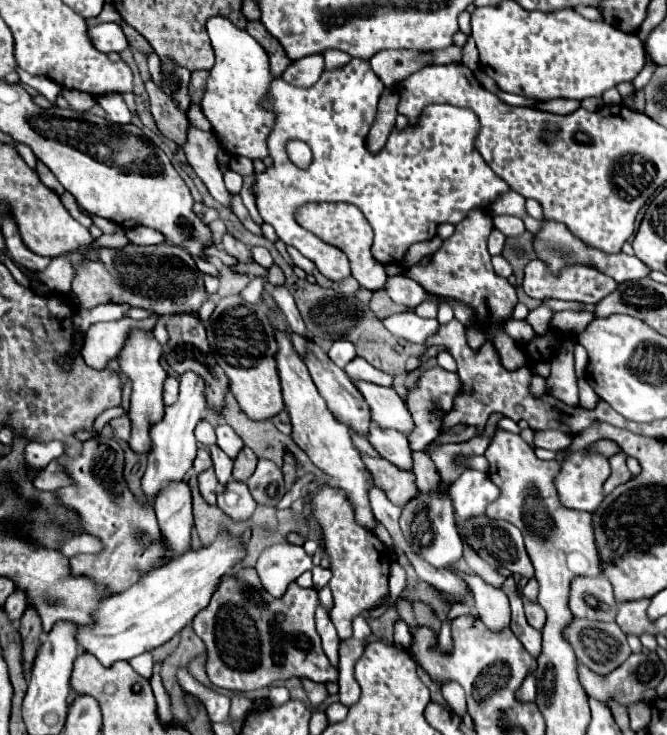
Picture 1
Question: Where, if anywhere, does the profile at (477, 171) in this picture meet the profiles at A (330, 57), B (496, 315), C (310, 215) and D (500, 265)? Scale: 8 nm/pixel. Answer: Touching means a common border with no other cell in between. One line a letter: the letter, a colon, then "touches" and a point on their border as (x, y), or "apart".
A: touches (339, 67)
B: touches (469, 214)
C: touches (333, 243)
D: apart

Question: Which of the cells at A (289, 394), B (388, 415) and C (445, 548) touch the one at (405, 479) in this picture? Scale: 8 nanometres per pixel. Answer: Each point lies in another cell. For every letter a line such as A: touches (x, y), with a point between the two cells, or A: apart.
A: touches (363, 462)
B: apart
C: touches (412, 499)

